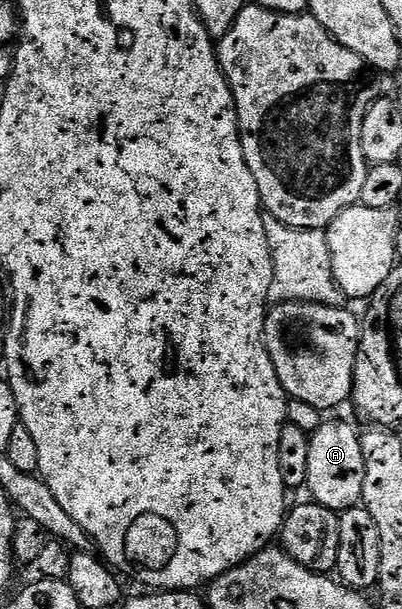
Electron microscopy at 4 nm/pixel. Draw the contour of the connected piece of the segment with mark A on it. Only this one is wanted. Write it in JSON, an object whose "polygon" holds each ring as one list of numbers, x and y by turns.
{"polygon":[[323,421,322,427,315,434,310,435,308,448,308,480,305,489,310,490,309,497,326,506,329,510,341,512,349,510,351,506,361,503,362,489,364,488,364,452,359,431,353,430,346,422]]}

